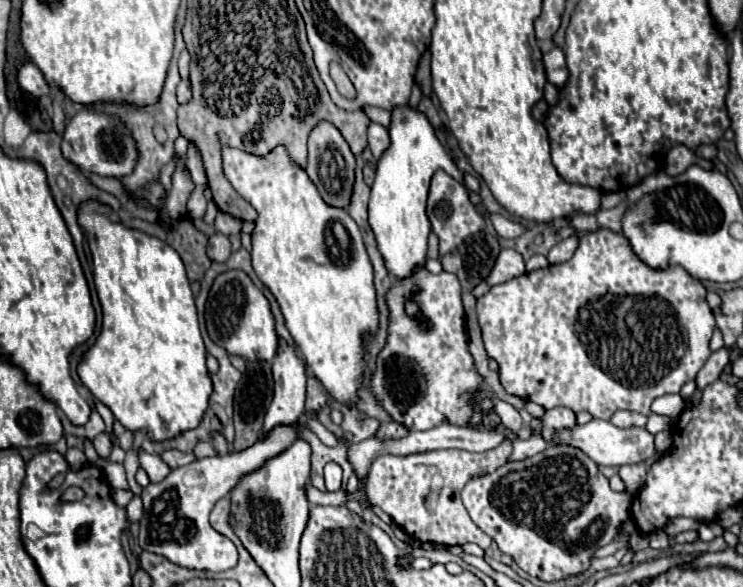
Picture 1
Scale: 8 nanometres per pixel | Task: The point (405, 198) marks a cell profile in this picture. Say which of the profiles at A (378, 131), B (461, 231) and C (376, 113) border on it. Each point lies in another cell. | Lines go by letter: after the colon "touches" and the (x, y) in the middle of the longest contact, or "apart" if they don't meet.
A: touches (386, 145)
B: touches (428, 197)
C: touches (389, 119)

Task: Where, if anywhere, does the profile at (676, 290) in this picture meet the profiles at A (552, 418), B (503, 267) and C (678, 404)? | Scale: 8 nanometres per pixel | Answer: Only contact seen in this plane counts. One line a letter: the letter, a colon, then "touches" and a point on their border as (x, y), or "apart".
A: touches (562, 406)
B: touches (508, 280)
C: touches (661, 396)

